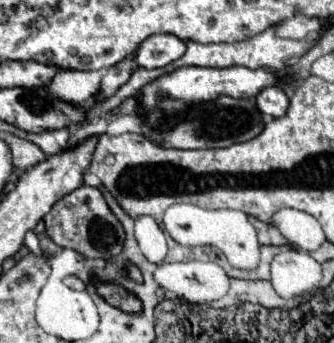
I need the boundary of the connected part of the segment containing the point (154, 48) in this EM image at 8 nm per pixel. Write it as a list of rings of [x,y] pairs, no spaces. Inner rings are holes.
[[[153,34],[141,42],[135,62],[143,68],[161,68],[185,54],[185,42],[169,34]]]

